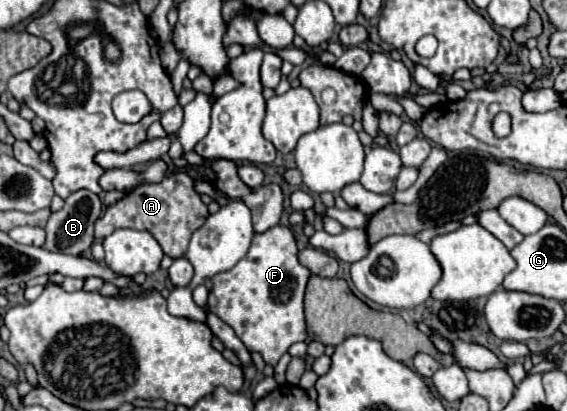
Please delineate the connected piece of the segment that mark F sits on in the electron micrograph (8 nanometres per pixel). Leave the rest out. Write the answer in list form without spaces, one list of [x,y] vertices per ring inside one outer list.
[[[274,225],[266,233],[254,233],[248,253],[230,271],[212,277],[214,287],[206,307],[234,329],[250,353],[256,351],[266,363],[276,365],[292,343],[308,337],[302,301],[310,275],[310,269],[298,261],[290,227]]]

